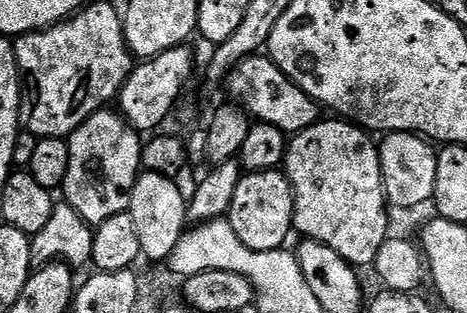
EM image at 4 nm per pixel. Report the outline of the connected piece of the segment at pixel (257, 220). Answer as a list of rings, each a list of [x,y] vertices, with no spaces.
[[[280,170],[266,172],[248,172],[243,175],[234,192],[234,204],[230,204],[226,221],[234,228],[234,236],[246,244],[246,248],[254,248],[254,252],[270,252],[279,250],[285,245],[288,233],[293,233],[292,217],[296,197],[292,194],[292,186],[287,174]]]

